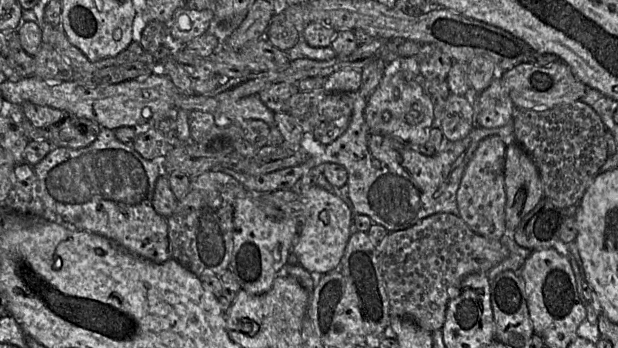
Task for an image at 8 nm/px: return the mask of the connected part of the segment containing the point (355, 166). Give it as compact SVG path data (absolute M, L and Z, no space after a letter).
M359 90L352 93L352 114L349 126L340 137L328 145L317 141L313 133L303 133L299 147L308 154L308 159L302 164L261 175L250 175L243 171L225 168L221 165L218 165L218 170L237 180L250 192L273 192L276 190L292 189L295 183L306 172L319 165L325 163L342 165L348 174L346 182L348 197L342 200L351 211L352 218L356 214L366 215L373 223L383 226L388 232L408 229L419 223L422 219L436 213L458 215L457 191L465 168L473 153L484 138L495 135L502 139L502 135L499 133L490 134L490 128L482 128L475 125L465 138L455 142L445 141L438 153L433 156L426 156L421 154L416 147L408 145L401 139L372 133L364 116L366 102L367 99L360 94Z

